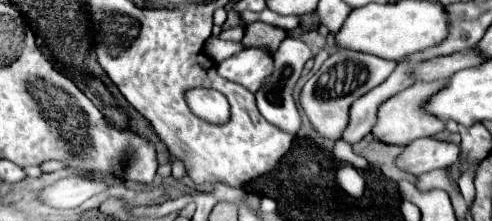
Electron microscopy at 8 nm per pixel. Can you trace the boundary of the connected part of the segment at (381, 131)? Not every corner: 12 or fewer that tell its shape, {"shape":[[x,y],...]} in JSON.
{"shape":[[418,81],[378,109],[372,135],[408,145],[446,123],[426,109],[444,81]]}

